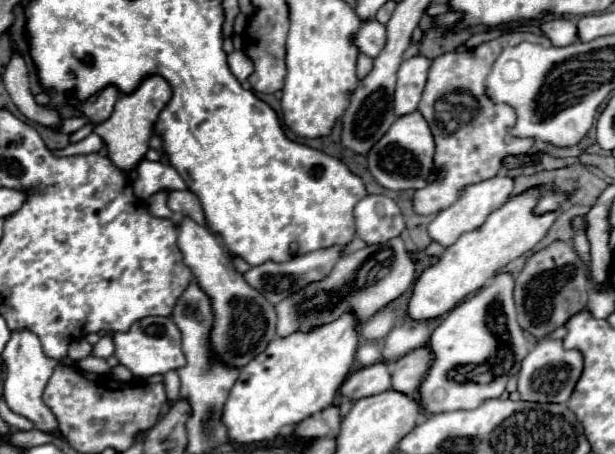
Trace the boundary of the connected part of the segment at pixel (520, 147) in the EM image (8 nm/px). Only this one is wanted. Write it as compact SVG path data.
M505 33L493 41L481 43L475 49L451 51L433 59L423 97L419 101L419 113L429 123L429 129L435 137L435 165L445 167L447 175L443 181L431 181L427 187L415 191L415 211L419 215L439 213L457 201L461 191L469 185L495 177L501 171L501 159L505 155L527 153L535 139L511 137L507 141L507 129L515 125L517 115L507 103L495 103L485 91L485 79L491 73L493 63L507 45L519 45L523 41L551 45L547 37L533 33Z

